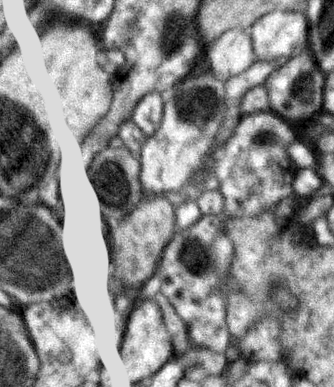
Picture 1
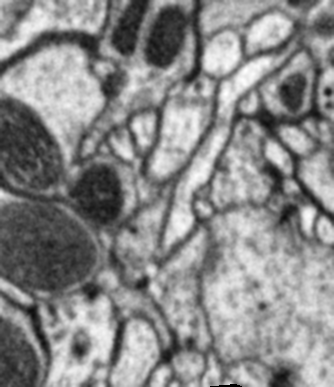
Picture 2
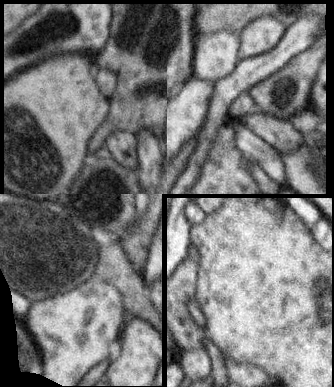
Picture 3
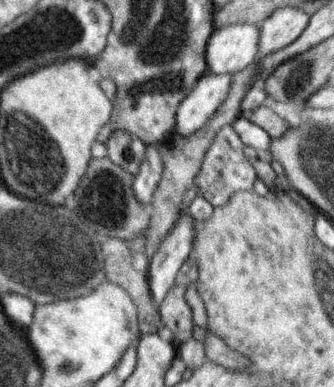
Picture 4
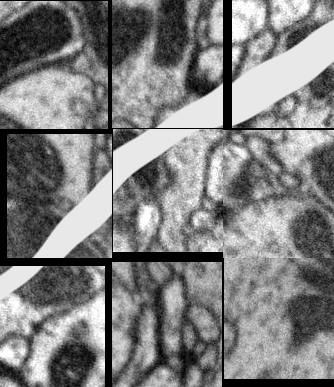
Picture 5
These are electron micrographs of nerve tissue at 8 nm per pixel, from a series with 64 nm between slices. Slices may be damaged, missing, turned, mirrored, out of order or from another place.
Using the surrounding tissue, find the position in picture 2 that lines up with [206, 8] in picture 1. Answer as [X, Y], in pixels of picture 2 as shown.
[194, 12]

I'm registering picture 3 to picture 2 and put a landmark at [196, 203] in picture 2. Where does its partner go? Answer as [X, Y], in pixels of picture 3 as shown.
[189, 207]

